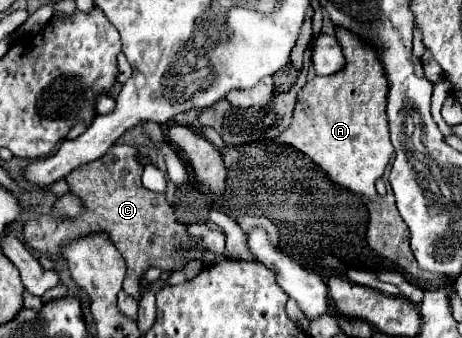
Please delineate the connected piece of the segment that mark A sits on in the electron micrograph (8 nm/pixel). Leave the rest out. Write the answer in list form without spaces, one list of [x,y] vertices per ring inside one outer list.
[[[344,28],[336,30],[336,38],[346,56],[344,70],[334,76],[316,76],[306,82],[298,94],[290,128],[274,140],[290,144],[310,156],[334,184],[374,200],[378,196],[374,182],[384,174],[394,152],[386,122],[388,82],[372,48],[364,46]]]

